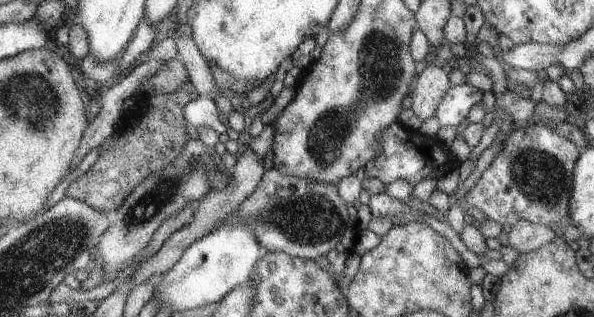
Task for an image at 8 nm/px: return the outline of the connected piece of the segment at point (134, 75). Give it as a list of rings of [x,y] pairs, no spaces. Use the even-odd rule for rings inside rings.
[[[146,62],[131,67],[117,83],[110,86],[99,96],[99,107],[96,108],[93,117],[89,120],[88,128],[84,128],[82,131],[80,144],[72,152],[70,166],[64,172],[64,176],[60,176],[59,183],[63,182],[76,169],[78,164],[80,164],[80,160],[82,160],[90,149],[101,145],[101,142],[104,142],[114,132],[122,110],[123,100],[129,98],[137,90],[138,84],[146,78],[146,72]]]

